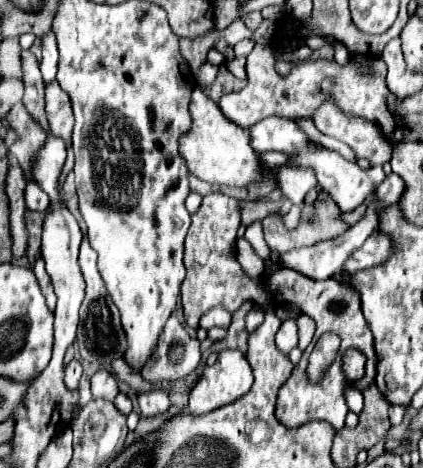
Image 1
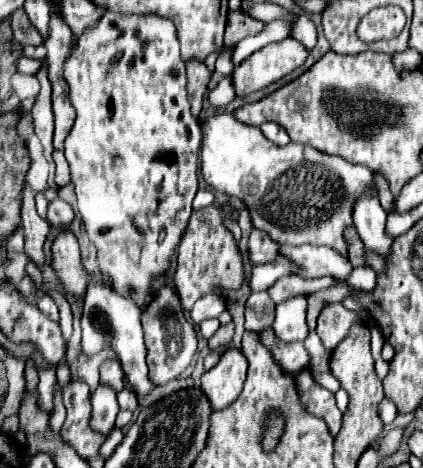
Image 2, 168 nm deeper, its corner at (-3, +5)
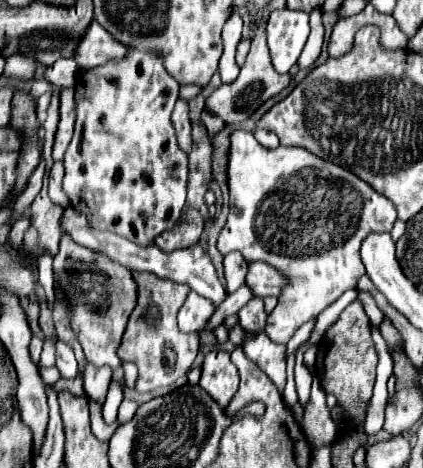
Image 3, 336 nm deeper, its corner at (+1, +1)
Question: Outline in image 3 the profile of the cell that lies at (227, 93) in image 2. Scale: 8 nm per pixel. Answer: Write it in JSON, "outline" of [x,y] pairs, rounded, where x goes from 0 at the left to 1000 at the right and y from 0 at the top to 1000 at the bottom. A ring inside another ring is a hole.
{"outline":[[[482,233],[482,237],[478,237],[478,259],[482,259],[482,267],[487,267],[487,276],[492,276],[492,288],[496,288],[496,293],[501,293],[506,284],[515,284],[515,280],[530,271],[530,259],[525,259],[515,246],[496,241],[492,233]]]}

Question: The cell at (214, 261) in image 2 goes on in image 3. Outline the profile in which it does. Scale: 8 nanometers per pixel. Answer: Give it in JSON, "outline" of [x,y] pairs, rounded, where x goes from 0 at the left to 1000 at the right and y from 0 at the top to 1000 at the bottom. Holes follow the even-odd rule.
{"outline":[[[147,502],[142,536],[128,549],[128,583],[132,583],[132,613],[142,609],[170,647],[165,690],[199,741],[203,767],[217,771],[217,780],[227,784],[246,780],[255,780],[260,788],[284,784],[288,771],[274,746],[288,729],[298,686],[326,643],[326,618],[312,579],[279,566],[274,558],[255,553],[241,541],[189,528],[165,506]]]}

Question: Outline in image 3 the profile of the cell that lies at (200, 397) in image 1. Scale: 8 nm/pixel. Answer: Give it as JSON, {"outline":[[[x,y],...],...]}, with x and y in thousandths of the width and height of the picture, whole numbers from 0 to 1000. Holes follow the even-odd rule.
{"outline":[[[506,746],[482,763],[478,776],[478,806],[473,806],[473,827],[496,840],[496,848],[534,874],[548,844],[563,831],[563,788],[544,771],[539,750]]]}

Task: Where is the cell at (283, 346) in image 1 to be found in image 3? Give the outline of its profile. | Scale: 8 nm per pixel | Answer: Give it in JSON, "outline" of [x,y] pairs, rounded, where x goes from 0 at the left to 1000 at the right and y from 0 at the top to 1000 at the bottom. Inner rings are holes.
{"outline":[[[558,276],[544,288],[539,412],[544,459],[515,506],[520,541],[534,545],[544,536],[567,536],[582,558],[638,562],[686,592],[686,605],[667,622],[652,660],[634,673],[624,703],[629,716],[652,733],[681,733],[728,682],[747,677],[818,618],[842,618],[846,592],[861,583],[851,519],[875,494],[922,494],[936,472],[931,438],[837,370],[766,344],[714,314],[629,318],[591,280],[577,276]]]}

